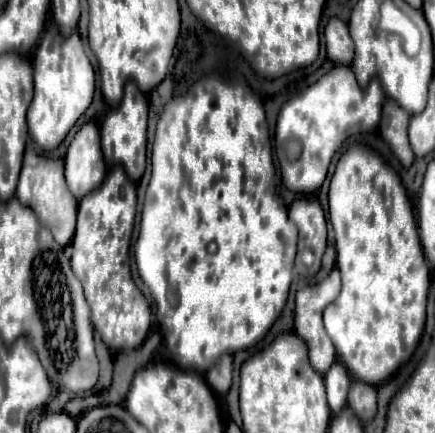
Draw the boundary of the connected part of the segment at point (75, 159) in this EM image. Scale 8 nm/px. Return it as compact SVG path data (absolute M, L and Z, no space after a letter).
M85 122L73 136L65 154L65 178L73 196L79 200L99 188L107 174L107 164L99 148L99 128Z

